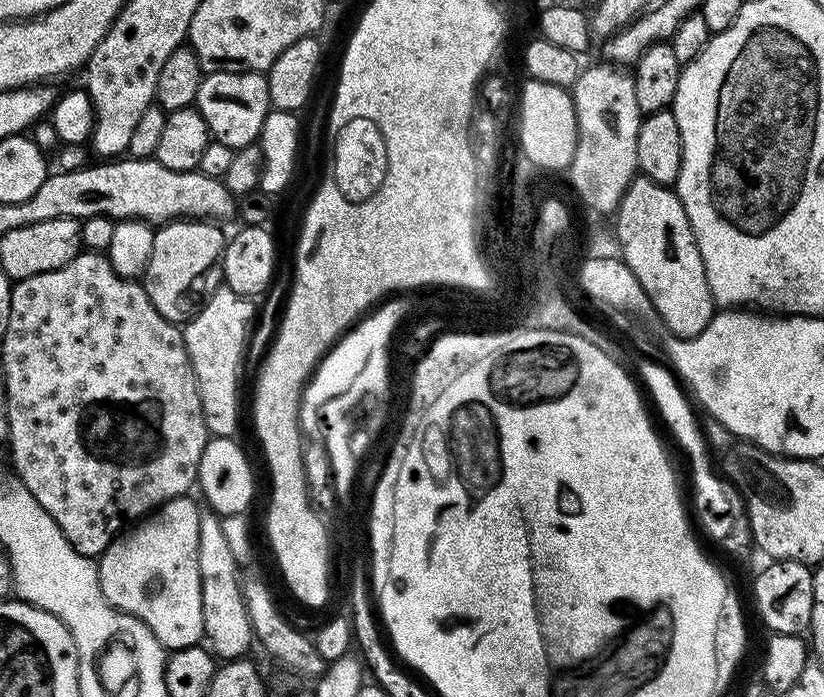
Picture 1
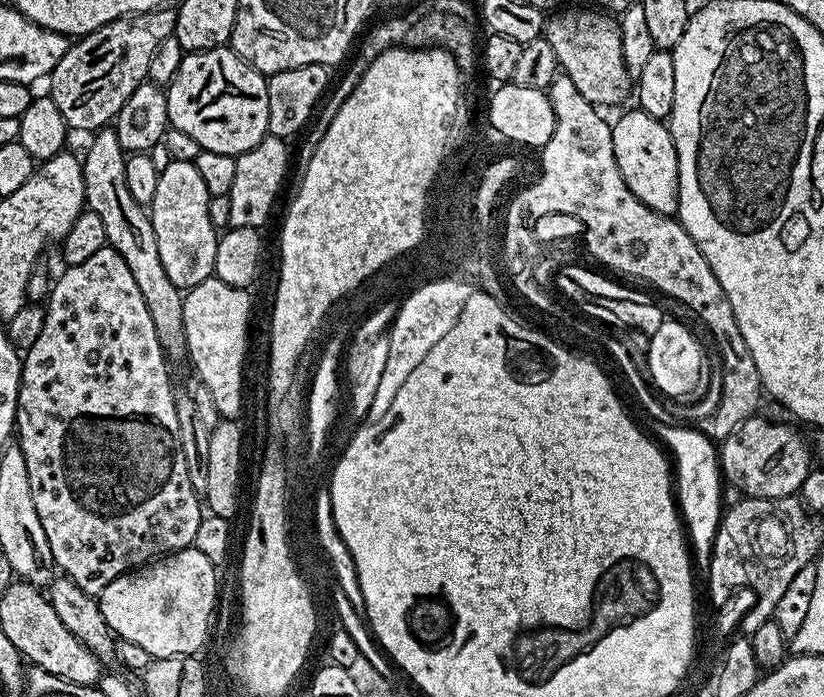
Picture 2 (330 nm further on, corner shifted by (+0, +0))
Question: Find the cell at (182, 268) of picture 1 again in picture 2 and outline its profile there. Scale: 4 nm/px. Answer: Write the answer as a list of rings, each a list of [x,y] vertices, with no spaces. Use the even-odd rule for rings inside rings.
[[[171,160],[166,170],[160,172],[150,205],[150,217],[162,268],[174,287],[181,290],[213,279],[216,271],[218,229],[211,222],[209,199],[206,182],[202,182],[195,164]]]

